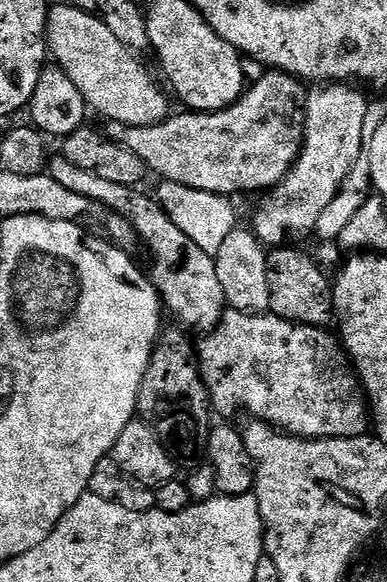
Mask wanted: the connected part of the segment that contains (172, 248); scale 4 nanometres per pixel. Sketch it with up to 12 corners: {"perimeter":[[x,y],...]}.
{"perimeter":[[63,156],[46,172],[118,212],[152,253],[150,281],[185,327],[213,330],[226,303],[216,259],[155,197]]}

